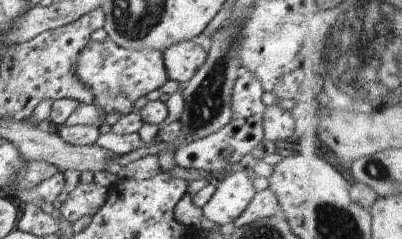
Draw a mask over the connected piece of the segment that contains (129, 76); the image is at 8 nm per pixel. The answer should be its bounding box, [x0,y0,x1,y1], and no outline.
[76,36,170,116]

